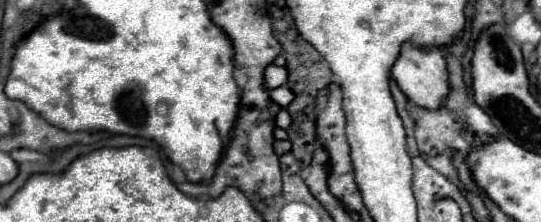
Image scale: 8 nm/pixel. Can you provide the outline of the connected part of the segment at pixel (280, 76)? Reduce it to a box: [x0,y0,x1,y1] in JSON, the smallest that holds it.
[264,64,288,88]

